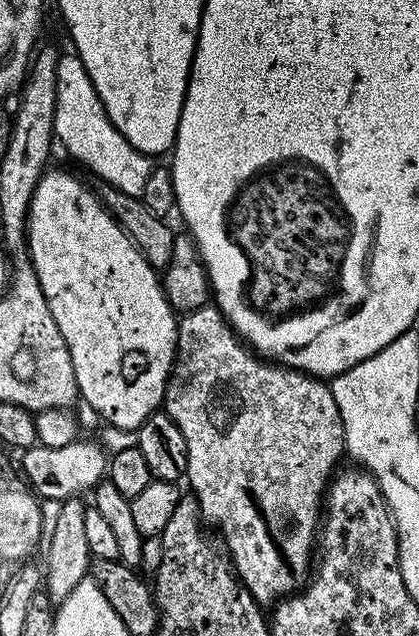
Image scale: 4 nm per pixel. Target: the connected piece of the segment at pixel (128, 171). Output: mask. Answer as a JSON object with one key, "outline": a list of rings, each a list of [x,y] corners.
{"outline":[[[75,51],[61,52],[58,59],[52,131],[59,148],[61,145],[78,164],[85,165],[94,176],[101,177],[104,185],[126,191],[126,195],[142,197],[154,168],[153,158],[130,147],[126,135],[110,123],[110,115],[106,115],[106,107],[102,107],[102,99],[98,99],[98,91],[94,91],[94,83],[90,83],[90,75],[86,75],[86,67]]]}

